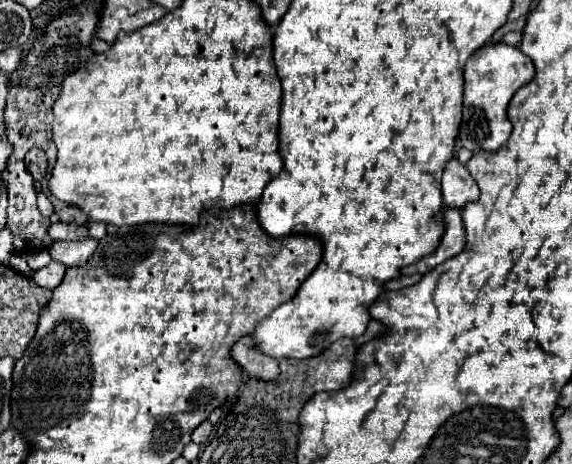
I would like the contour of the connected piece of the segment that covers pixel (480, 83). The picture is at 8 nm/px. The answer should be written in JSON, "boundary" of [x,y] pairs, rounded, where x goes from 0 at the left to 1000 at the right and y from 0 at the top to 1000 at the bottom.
{"boundary":[[[855,91],[841,99],[813,138],[813,194],[809,194],[809,263],[806,263],[806,310],[823,323],[869,328],[893,289],[886,254],[886,224],[897,203],[918,185],[935,159],[932,134],[904,103],[879,91]]]}

